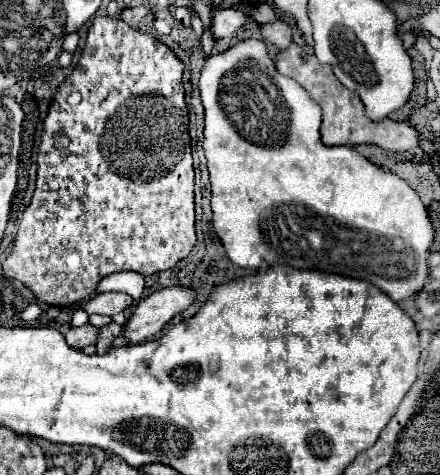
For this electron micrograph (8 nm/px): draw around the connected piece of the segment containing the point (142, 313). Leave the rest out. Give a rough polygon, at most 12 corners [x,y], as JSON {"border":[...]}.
{"border":[[167,287],[139,301],[123,327],[137,345],[155,337],[195,293]]}

